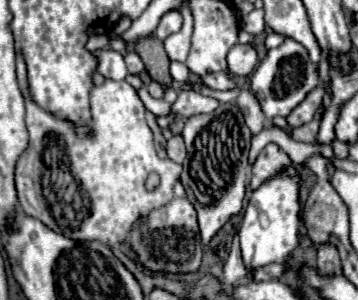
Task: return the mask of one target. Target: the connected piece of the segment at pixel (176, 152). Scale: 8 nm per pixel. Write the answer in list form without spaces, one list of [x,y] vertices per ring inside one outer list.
[[[172,136],[172,138],[168,140],[166,150],[168,150],[168,158],[180,164],[180,162],[184,160],[184,156],[186,156],[186,148],[184,148],[184,140],[182,140],[182,136]]]

